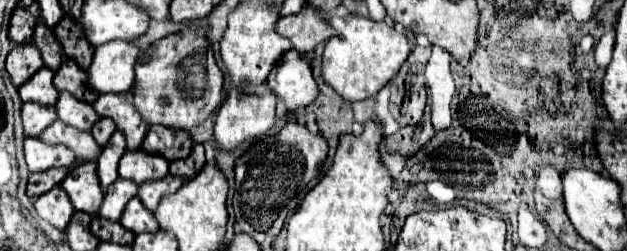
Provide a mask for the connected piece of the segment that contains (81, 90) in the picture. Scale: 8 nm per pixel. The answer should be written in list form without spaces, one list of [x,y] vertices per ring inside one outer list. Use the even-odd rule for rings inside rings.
[[[65,60],[61,64],[61,68],[55,72],[53,84],[59,92],[69,92],[77,100],[87,102],[87,104],[93,104],[99,96],[99,94],[95,94],[95,90],[89,90],[87,74],[83,70],[79,70],[79,66],[75,66],[75,62],[71,62],[71,60]]]

